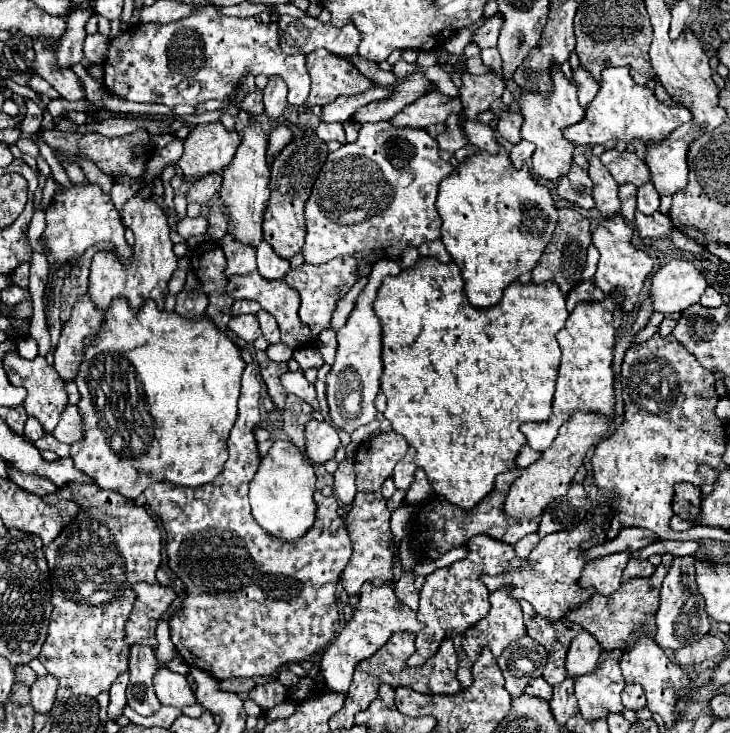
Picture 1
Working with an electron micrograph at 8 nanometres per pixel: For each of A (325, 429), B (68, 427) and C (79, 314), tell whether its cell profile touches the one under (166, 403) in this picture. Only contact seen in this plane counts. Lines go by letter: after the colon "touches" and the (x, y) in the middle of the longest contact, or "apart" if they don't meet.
A: apart
B: touches (81, 423)
C: touches (84, 346)

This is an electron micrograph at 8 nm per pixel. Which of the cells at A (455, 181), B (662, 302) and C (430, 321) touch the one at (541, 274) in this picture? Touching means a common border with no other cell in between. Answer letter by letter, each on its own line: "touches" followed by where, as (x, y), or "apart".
A: touches (549, 240)
B: apart
C: touches (551, 281)

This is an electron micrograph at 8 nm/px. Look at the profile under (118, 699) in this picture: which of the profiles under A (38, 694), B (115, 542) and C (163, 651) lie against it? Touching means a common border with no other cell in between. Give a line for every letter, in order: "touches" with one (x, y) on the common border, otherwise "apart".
A: apart
B: touches (116, 679)
C: apart

